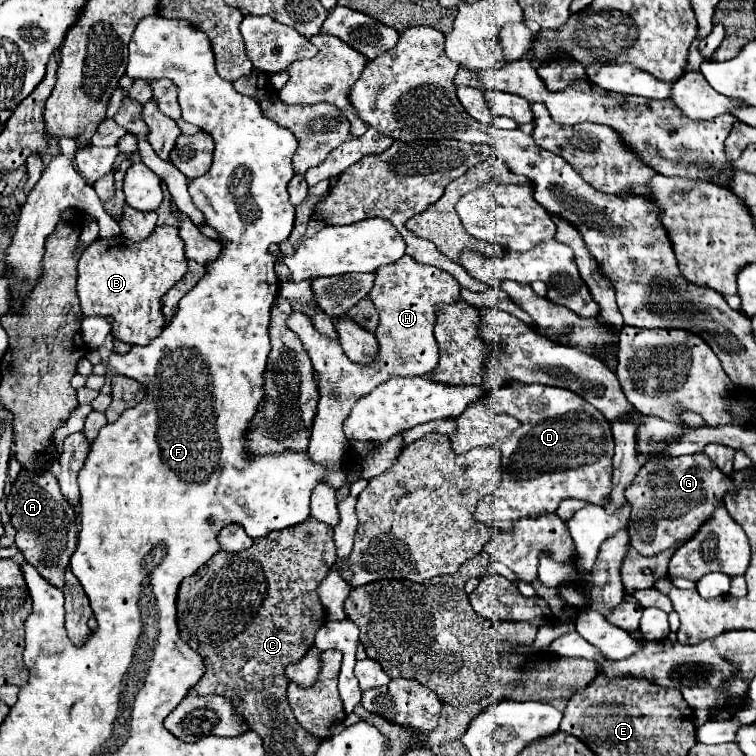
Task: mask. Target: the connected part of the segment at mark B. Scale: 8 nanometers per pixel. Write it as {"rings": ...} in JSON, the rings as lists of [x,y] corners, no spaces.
{"rings":[[[157,226],[147,240],[131,242],[123,236],[117,238],[97,238],[79,260],[77,294],[81,296],[81,310],[85,316],[111,316],[113,318],[113,338],[125,344],[145,346],[149,340],[157,338],[167,320],[163,320],[163,296],[187,274],[187,258],[183,250],[183,240],[179,230],[173,226]]]}

